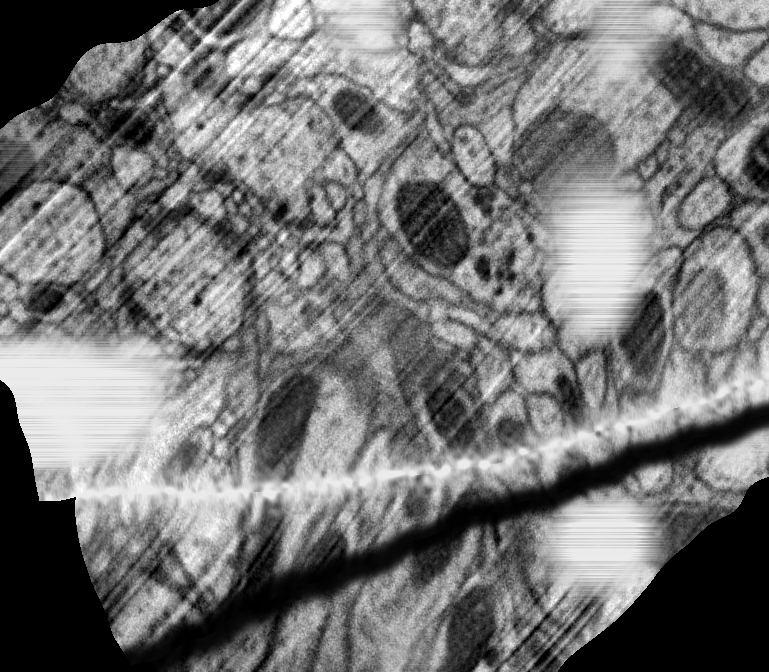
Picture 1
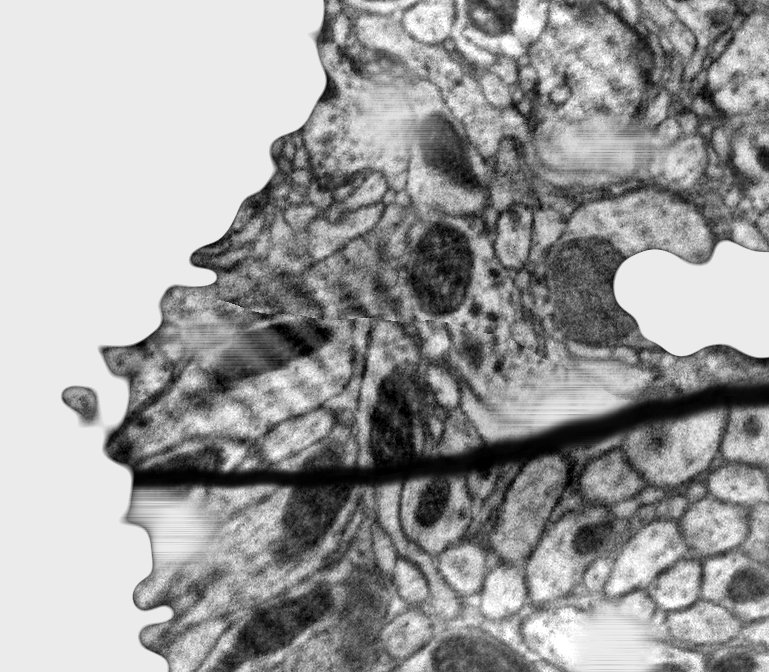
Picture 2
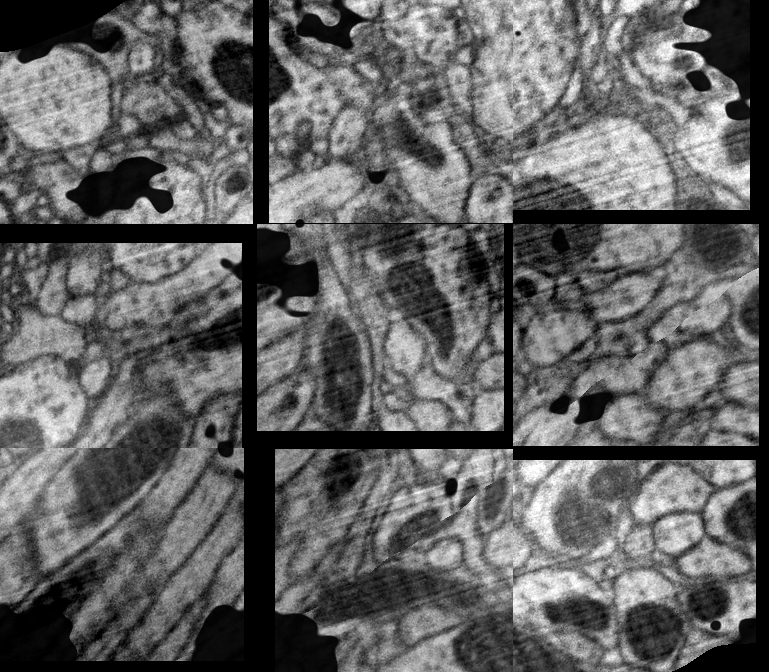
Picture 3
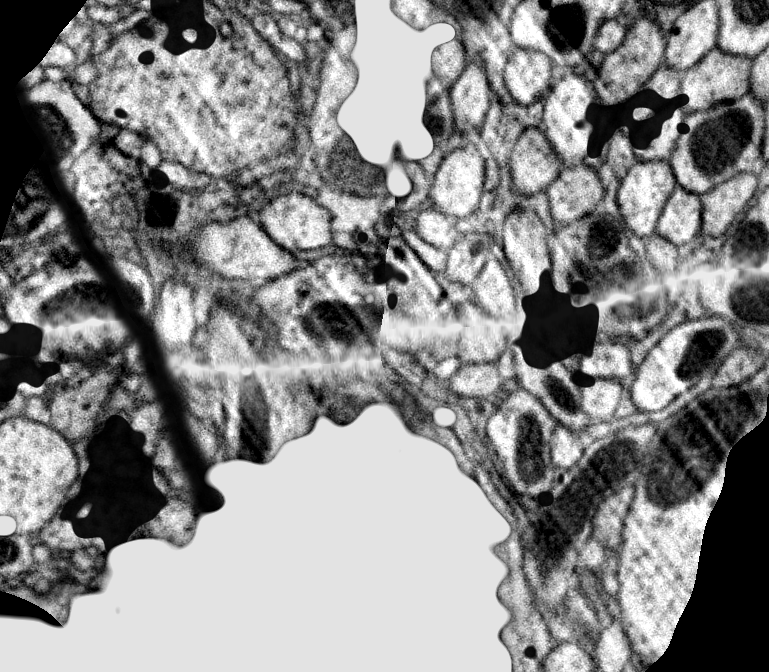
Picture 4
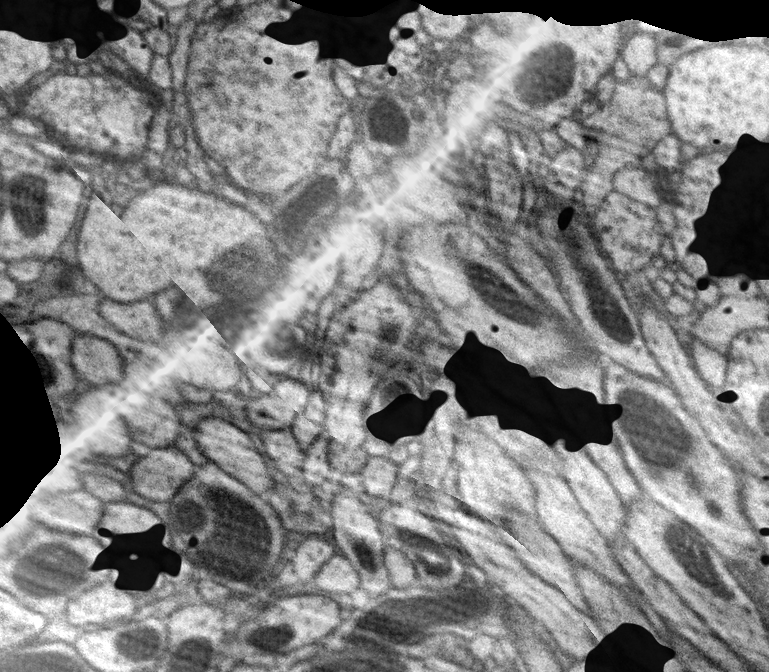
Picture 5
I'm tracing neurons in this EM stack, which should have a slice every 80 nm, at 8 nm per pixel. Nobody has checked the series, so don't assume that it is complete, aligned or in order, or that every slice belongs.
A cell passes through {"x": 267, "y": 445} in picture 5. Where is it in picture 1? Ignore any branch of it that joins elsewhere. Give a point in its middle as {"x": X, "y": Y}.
{"x": 593, "y": 373}

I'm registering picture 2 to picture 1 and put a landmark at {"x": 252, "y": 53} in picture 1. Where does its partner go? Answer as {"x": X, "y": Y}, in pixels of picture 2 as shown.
{"x": 376, "y": 28}

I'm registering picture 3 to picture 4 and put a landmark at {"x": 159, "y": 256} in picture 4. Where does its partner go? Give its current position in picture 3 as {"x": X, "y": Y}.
{"x": 392, "y": 124}

